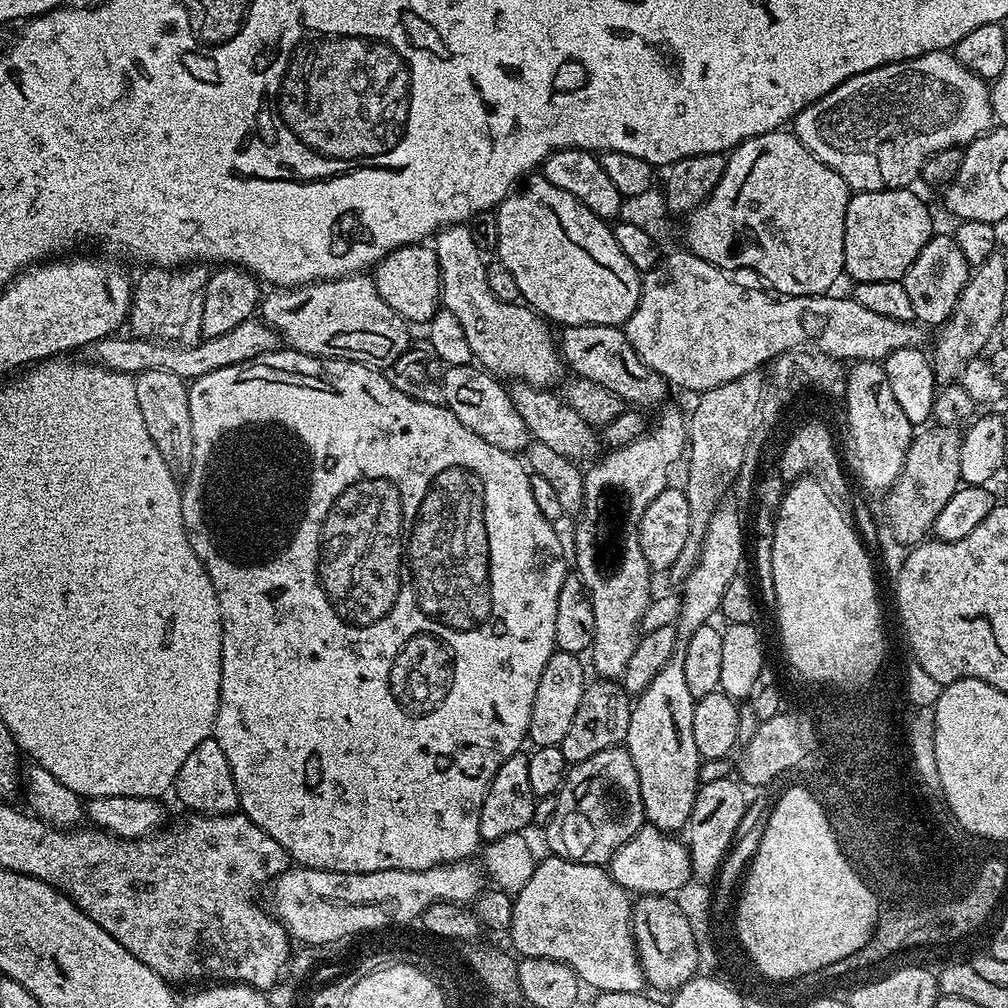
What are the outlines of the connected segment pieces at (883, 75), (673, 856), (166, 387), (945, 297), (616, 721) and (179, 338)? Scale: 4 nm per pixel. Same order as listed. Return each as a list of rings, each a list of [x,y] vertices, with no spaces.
[[[951,51],[927,52],[924,56],[916,56],[912,60],[899,60],[897,64],[887,64],[881,68],[875,68],[869,72],[863,72],[861,76],[850,78],[842,82],[832,91],[829,96],[816,100],[810,106],[806,106],[797,114],[794,121],[794,134],[810,150],[810,154],[818,157],[823,164],[830,166],[838,175],[848,183],[853,193],[857,192],[885,192],[891,188],[906,188],[913,182],[912,179],[921,175],[924,164],[929,156],[941,152],[947,148],[960,148],[967,146],[978,137],[985,135],[993,127],[994,117],[992,115],[992,93],[989,85],[981,76],[975,76],[970,70],[966,70],[956,61]]]
[[[645,826],[612,855],[610,871],[617,886],[633,893],[672,894],[690,880],[694,861],[683,839],[675,840],[667,831]]]
[[[146,370],[135,377],[138,394],[138,410],[142,410],[142,422],[146,422],[146,431],[154,438],[154,446],[158,446],[158,454],[166,466],[177,478],[188,478],[192,474],[194,462],[194,434],[190,426],[190,402],[188,401],[188,384],[178,374],[170,374],[170,370]]]
[[[933,235],[918,254],[918,258],[914,258],[910,270],[904,275],[902,281],[906,294],[910,294],[910,306],[914,306],[916,320],[924,326],[943,325],[944,321],[952,315],[969,275],[970,265],[955,239],[951,235]]]
[[[596,678],[593,681],[585,687],[578,714],[574,714],[574,722],[570,722],[570,730],[566,730],[566,738],[562,738],[558,745],[569,765],[580,764],[602,750],[623,745],[628,738],[632,704],[623,683],[612,678]]]
[[[181,266],[171,270],[148,270],[148,273],[141,278],[140,281],[135,281],[134,291],[130,296],[130,325],[132,324],[131,335],[142,340],[155,340],[161,344],[171,345],[173,342],[179,342],[181,345],[188,346],[193,342],[201,339],[200,331],[202,330],[202,304],[204,302],[204,295],[208,289],[208,277],[210,275],[209,269],[204,269],[204,266]]]

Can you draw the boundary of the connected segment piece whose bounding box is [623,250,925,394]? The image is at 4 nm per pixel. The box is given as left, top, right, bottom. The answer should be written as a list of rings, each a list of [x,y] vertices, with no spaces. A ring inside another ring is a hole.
[[[681,250],[681,252],[672,252],[669,256],[667,253],[649,272],[643,273],[640,286],[640,301],[628,323],[623,325],[624,337],[630,342],[630,346],[634,346],[636,353],[659,376],[664,377],[669,385],[676,387],[677,384],[678,387],[685,388],[686,391],[693,392],[693,394],[708,392],[711,388],[722,386],[734,378],[742,378],[742,374],[763,369],[765,367],[763,364],[767,360],[768,363],[775,361],[776,357],[783,352],[811,350],[826,354],[837,362],[843,362],[843,360],[848,360],[847,362],[882,362],[887,356],[894,354],[894,350],[918,348],[925,343],[923,341],[925,329],[919,323],[911,320],[895,320],[894,318],[885,318],[882,314],[874,314],[874,310],[866,310],[866,306],[862,306],[858,301],[851,298],[830,298],[825,294],[823,296],[780,296],[779,298],[772,298],[776,300],[768,300],[769,293],[767,291],[764,292],[747,292],[736,281],[736,278],[725,272],[723,268],[714,267],[710,262],[695,256],[693,252]]]

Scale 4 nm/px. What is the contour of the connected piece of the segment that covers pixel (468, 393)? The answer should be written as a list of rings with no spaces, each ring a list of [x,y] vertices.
[[[475,363],[448,366],[444,370],[444,404],[454,414],[454,418],[466,426],[466,430],[474,430],[478,438],[486,438],[490,446],[520,454],[528,448],[530,435],[522,414],[514,410],[511,391],[503,386],[505,387],[491,372],[484,371]]]

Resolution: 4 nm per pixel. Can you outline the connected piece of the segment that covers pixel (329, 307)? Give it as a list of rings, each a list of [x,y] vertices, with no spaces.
[[[368,274],[344,276],[341,280],[321,280],[291,290],[272,290],[263,297],[258,312],[264,323],[275,328],[297,352],[308,356],[347,358],[369,366],[390,366],[410,346],[409,325],[378,294],[375,279]]]

